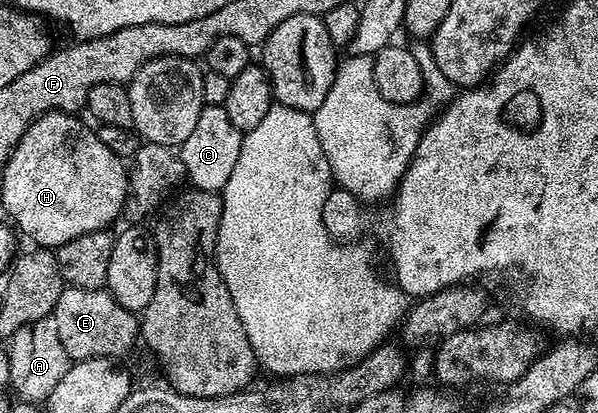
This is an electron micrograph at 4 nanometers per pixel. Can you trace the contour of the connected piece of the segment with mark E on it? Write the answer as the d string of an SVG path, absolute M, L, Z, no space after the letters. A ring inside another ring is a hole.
M66 286L50 316L57 320L62 347L72 362L103 356L124 358L120 356L138 344L137 313L126 310L107 290Z

